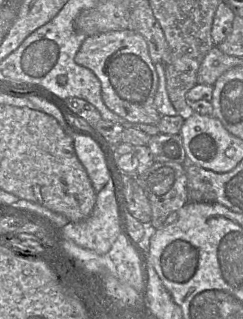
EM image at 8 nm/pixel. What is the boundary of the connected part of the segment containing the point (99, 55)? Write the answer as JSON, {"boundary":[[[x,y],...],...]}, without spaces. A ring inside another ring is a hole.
{"boundary":[[[130,29],[88,36],[74,61],[98,78],[103,101],[112,112],[130,123],[158,125],[162,117],[155,105],[159,80],[143,36]]]}

